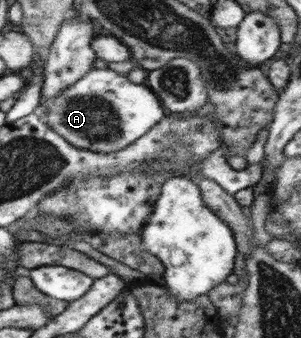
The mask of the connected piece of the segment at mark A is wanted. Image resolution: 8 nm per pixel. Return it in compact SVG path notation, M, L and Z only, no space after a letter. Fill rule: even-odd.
M93 68L77 82L62 90L56 97L43 101L38 112L43 122L71 146L105 154L119 152L149 133L164 117L166 111L157 95L147 84L131 82L126 75L117 74L108 68Z

